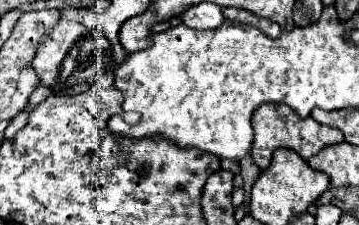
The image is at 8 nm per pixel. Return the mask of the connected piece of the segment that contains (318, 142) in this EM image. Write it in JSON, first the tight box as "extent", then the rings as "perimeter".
{"extent":[251,104,343,170],"perimeter":[[[263,104],[255,110],[251,126],[255,130],[255,140],[253,140],[253,148],[251,148],[251,156],[255,160],[255,164],[265,170],[271,162],[271,156],[275,150],[279,148],[289,148],[295,150],[303,160],[309,160],[311,156],[315,156],[319,150],[339,144],[343,142],[343,134],[337,128],[331,126],[323,126],[319,122],[315,122],[311,116],[309,118],[299,118],[289,106],[285,104]]]}

